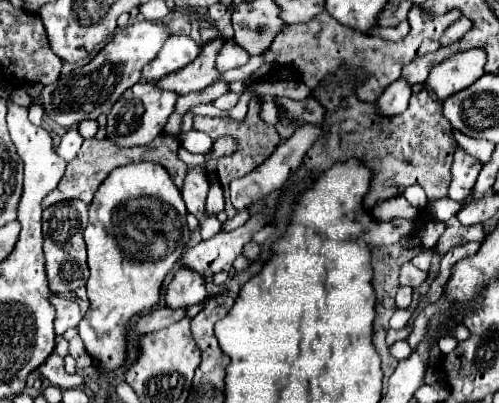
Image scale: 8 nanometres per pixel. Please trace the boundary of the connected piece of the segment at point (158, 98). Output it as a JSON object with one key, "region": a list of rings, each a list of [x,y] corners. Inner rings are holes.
{"region":[[[139,82],[135,88],[129,88],[121,98],[115,108],[107,114],[107,140],[111,140],[119,148],[131,148],[131,146],[145,146],[149,144],[155,136],[161,134],[165,122],[169,120],[173,108],[175,108],[177,96],[175,92],[161,90],[159,86],[151,82]]]}

